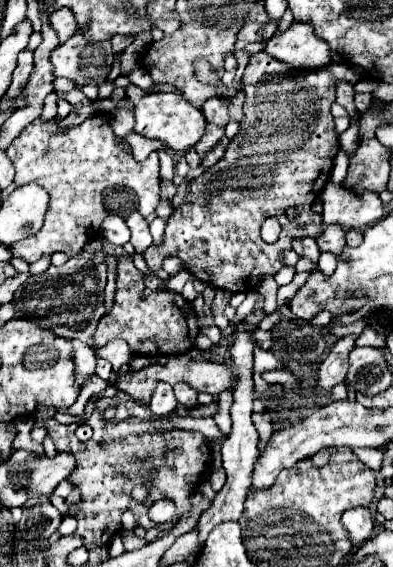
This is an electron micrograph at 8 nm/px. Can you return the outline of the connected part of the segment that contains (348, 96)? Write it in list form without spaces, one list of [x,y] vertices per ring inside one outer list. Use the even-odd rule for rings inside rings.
[[[335,80],[335,92],[337,92],[337,104],[341,104],[351,118],[357,116],[357,108],[353,104],[353,96],[355,96],[355,90],[353,86],[347,82],[347,80]]]

